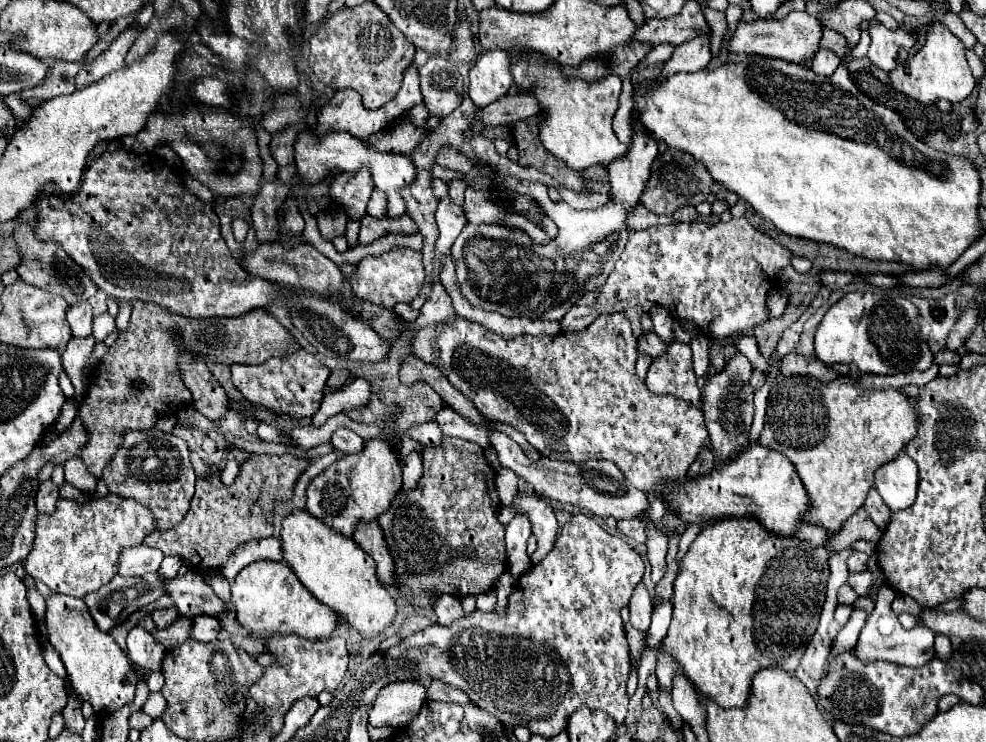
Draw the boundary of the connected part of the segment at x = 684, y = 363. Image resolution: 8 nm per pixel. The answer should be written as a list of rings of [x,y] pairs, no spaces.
[[[673,342],[663,356],[659,356],[659,358],[655,358],[651,362],[649,374],[645,376],[645,386],[651,392],[655,392],[655,394],[675,394],[677,398],[683,398],[689,404],[699,404],[699,396],[685,398],[685,386],[687,386],[687,382],[693,382],[693,388],[697,388],[695,386],[697,376],[693,372],[693,360],[691,360],[691,346],[685,344],[685,342]]]

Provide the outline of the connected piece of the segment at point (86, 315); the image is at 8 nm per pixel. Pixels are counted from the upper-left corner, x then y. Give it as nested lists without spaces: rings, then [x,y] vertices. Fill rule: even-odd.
[[[81,302],[81,304],[71,306],[67,310],[67,322],[71,324],[73,336],[77,336],[77,338],[89,336],[91,334],[91,318],[93,318],[93,312],[91,312],[89,302]]]

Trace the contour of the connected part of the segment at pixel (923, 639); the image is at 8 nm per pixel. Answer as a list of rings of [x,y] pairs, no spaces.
[[[881,586],[877,590],[877,600],[875,600],[875,608],[869,612],[869,620],[865,624],[865,628],[861,630],[859,636],[859,644],[857,644],[857,654],[863,660],[889,660],[889,662],[897,662],[901,666],[911,666],[911,668],[919,668],[923,664],[927,664],[933,658],[933,632],[929,628],[913,628],[913,630],[905,630],[895,612],[891,610],[891,602],[895,600],[895,590],[891,590],[891,586]]]

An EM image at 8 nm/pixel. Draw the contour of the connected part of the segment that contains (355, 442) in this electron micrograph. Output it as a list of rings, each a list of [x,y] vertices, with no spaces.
[[[339,428],[331,434],[331,440],[333,448],[341,454],[357,454],[359,450],[363,450],[363,438],[357,436],[353,430],[349,428]]]

